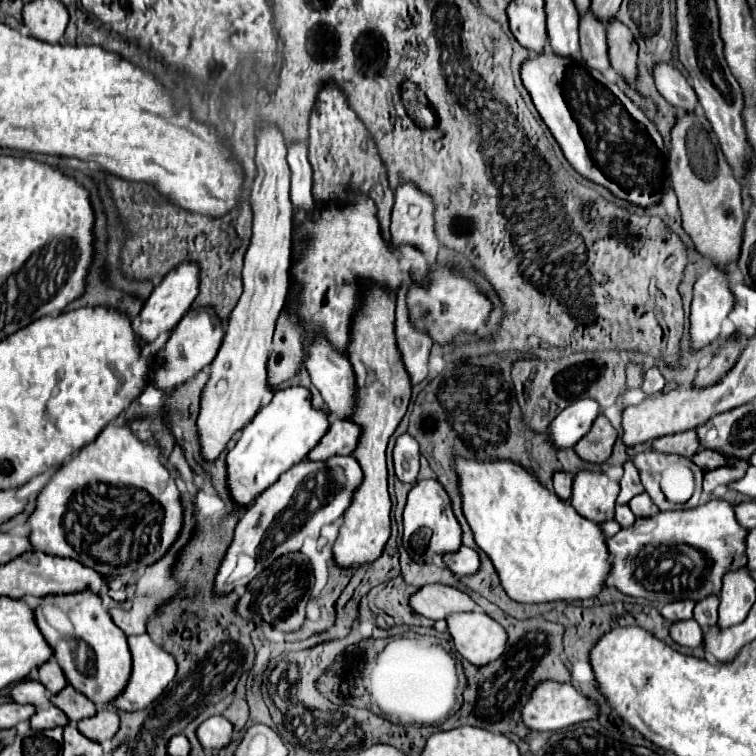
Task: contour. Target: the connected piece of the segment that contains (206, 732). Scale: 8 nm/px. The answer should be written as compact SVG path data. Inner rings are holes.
M212 716L196 730L196 736L206 750L220 750L228 746L232 742L232 734L234 724L230 724L230 720L224 716Z

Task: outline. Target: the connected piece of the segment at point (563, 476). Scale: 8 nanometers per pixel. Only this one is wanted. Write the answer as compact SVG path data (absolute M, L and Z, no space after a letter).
M570 472L554 474L554 490L562 500L568 500L572 496L572 482L574 482L574 474L570 474Z

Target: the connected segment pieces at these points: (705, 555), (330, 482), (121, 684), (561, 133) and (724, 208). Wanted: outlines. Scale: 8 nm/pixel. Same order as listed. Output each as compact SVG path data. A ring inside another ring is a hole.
M714 498L704 506L690 510L670 510L658 512L652 518L638 518L630 528L622 528L616 536L608 538L606 544L612 554L612 570L607 583L614 584L622 594L646 598L650 602L674 602L674 600L694 600L700 602L706 596L716 596L722 588L722 576L734 568L746 568L746 536L748 528L742 528L734 516L734 504Z
M332 456L324 462L302 460L284 472L272 486L268 486L240 518L234 542L228 548L216 576L216 590L234 590L246 586L256 574L272 564L282 554L302 548L306 538L318 540L322 526L338 520L352 504L352 494L362 482L362 468L354 456Z
M80 592L80 594L68 594L68 596L56 596L50 598L50 602L56 602L56 608L66 616L70 622L68 634L62 634L58 628L52 628L42 614L42 606L38 608L38 626L48 638L48 644L54 648L54 658L60 662L62 670L66 672L68 684L72 684L78 692L82 692L86 698L90 698L96 706L108 706L114 702L114 696L126 688L126 680L130 680L130 648L126 634L112 622L110 614L104 610L100 596L94 596L92 592Z
M542 52L524 60L520 76L538 114L550 128L574 170L578 170L584 178L610 188L614 196L640 206L656 204L662 198L666 182L666 154L662 136L654 124L652 130L646 130L628 114L610 90L604 92L586 68L572 58Z
M702 112L684 114L672 128L672 152L670 152L670 176L678 196L682 226L692 238L698 252L716 264L728 264L736 260L742 244L744 208L742 186L734 178L732 168L720 152L718 138L710 128L710 122Z

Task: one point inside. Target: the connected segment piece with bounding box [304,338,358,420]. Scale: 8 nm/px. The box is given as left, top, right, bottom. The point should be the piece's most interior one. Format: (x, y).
(331, 374)

